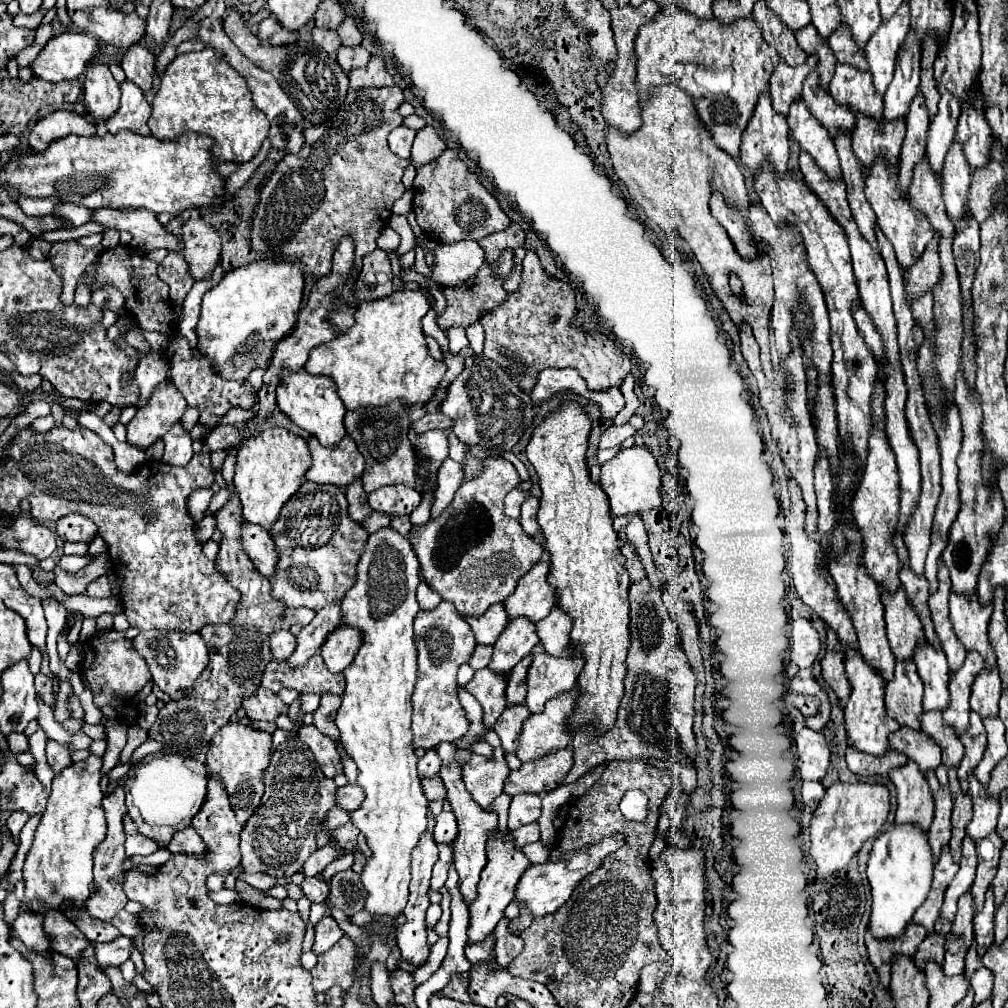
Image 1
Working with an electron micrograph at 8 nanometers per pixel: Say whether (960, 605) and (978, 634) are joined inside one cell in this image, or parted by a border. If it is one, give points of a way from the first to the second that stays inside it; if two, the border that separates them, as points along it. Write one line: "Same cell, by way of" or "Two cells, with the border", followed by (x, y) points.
Same cell, by way of (972, 625)

